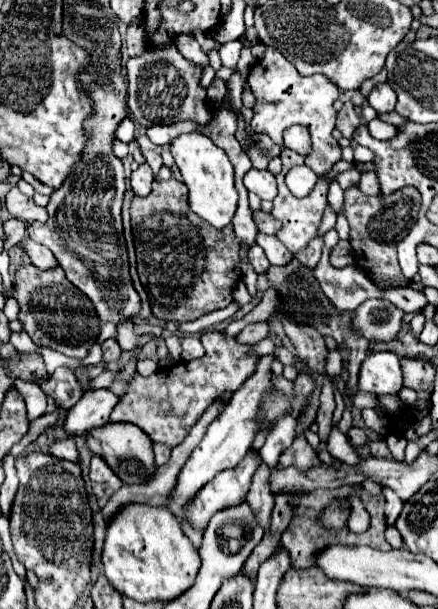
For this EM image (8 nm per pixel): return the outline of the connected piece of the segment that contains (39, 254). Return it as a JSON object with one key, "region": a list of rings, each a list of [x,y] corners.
{"region":[[[28,240],[28,242],[26,242],[22,248],[24,248],[24,252],[30,256],[32,264],[36,264],[38,268],[52,270],[52,268],[56,268],[56,266],[58,266],[56,258],[52,256],[52,252],[50,252],[46,246],[42,246],[42,244],[38,244],[38,242]]]}

